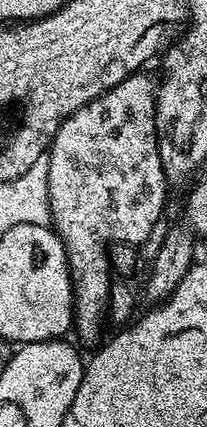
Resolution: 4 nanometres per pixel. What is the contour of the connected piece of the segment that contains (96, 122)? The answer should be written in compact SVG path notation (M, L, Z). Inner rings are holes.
M141 69L134 75L127 75L127 77L122 80L118 85L114 85L114 89L110 89L105 95L99 95L94 101L90 101L82 109L75 111L69 119L65 119L63 125L58 129L58 133L52 138L52 145L48 148L46 154L48 157L48 164L50 165L50 209L52 210L52 222L51 226L54 228L57 235L59 235L62 242L64 242L64 251L68 255L68 269L72 273L72 301L74 304L74 310L72 313L72 321L74 324L75 334L80 334L80 339L84 343L92 343L100 335L100 330L104 327L104 319L106 323L106 316L108 315L108 297L110 294L110 278L108 279L108 271L110 272L109 264L109 248L108 246L115 243L131 243L133 245L143 244L144 240L148 238L150 232L152 232L158 224L161 222L160 214L164 211L164 198L168 195L168 190L170 190L170 184L164 177L164 170L162 169L162 161L160 160L160 154L158 153L158 137L156 136L156 95L158 92L158 83L154 78L151 79L148 76L149 72L147 70Z

